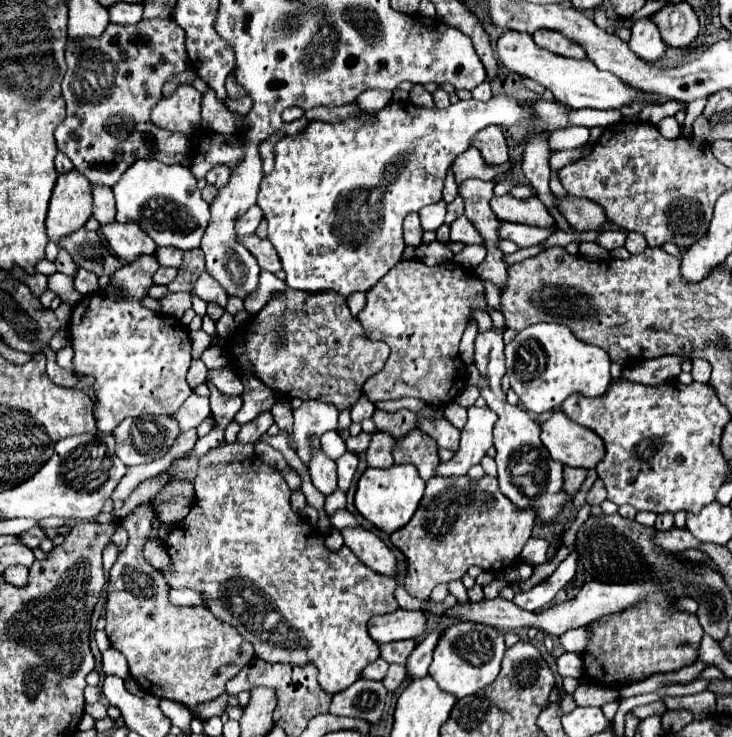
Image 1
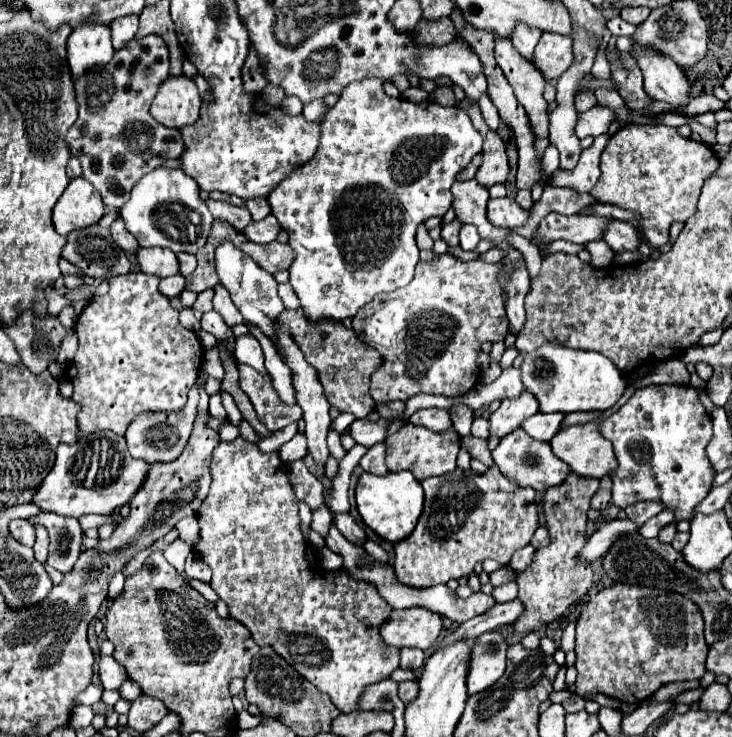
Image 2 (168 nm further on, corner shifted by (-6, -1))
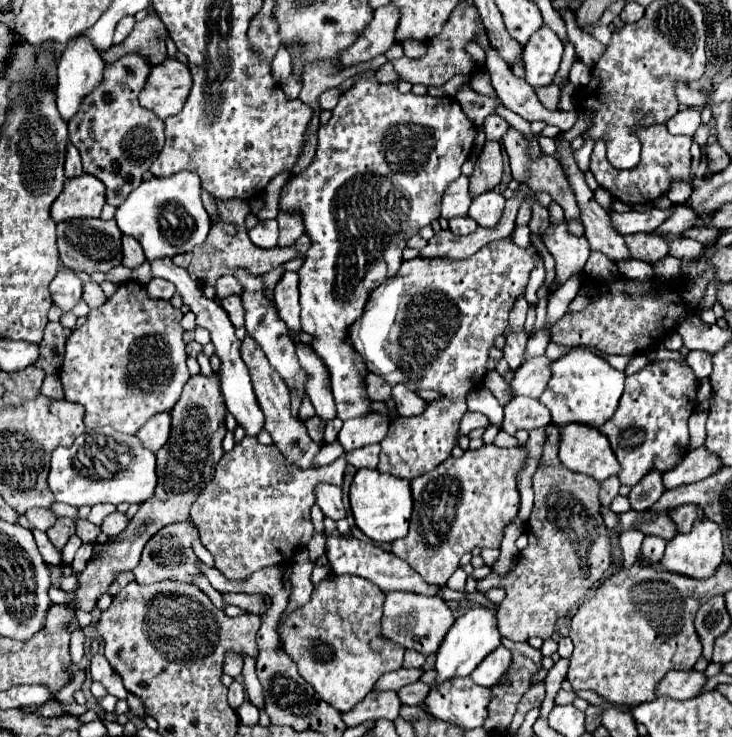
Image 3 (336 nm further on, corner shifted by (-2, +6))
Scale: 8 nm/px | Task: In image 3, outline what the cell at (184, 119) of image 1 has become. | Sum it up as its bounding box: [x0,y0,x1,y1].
[140,59,192,119]

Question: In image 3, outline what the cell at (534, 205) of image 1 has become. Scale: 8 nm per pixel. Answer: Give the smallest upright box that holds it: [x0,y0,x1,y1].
[468,191,506,227]

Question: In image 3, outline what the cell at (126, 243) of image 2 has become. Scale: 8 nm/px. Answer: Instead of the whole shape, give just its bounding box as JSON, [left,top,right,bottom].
[122,235,146,269]

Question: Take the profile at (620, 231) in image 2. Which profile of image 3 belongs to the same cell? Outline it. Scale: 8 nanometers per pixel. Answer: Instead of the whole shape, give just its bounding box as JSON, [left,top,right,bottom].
[624,233,668,263]

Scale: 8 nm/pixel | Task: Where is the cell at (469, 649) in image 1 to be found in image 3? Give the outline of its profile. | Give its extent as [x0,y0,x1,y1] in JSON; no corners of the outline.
[470,645,510,687]

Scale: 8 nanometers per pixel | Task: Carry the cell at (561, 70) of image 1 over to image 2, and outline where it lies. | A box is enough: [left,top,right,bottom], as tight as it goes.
[510,22,542,58]

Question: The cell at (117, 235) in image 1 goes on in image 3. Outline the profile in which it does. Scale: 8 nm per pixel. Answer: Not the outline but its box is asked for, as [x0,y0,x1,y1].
[150,259,264,435]

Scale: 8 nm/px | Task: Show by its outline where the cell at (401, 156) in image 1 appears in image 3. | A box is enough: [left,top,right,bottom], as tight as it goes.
[280,77,476,421]

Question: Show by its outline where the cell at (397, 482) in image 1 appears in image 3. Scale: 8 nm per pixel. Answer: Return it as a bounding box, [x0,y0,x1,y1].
[350,469,412,543]

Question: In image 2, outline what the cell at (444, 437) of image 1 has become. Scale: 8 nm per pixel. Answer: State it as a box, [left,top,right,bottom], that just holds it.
[408,408,452,430]

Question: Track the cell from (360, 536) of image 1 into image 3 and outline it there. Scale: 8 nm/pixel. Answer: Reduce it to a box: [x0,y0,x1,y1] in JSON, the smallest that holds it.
[316,485,346,521]

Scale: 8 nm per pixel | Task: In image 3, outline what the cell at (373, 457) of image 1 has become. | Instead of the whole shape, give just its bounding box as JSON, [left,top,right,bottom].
[346,445,380,469]

